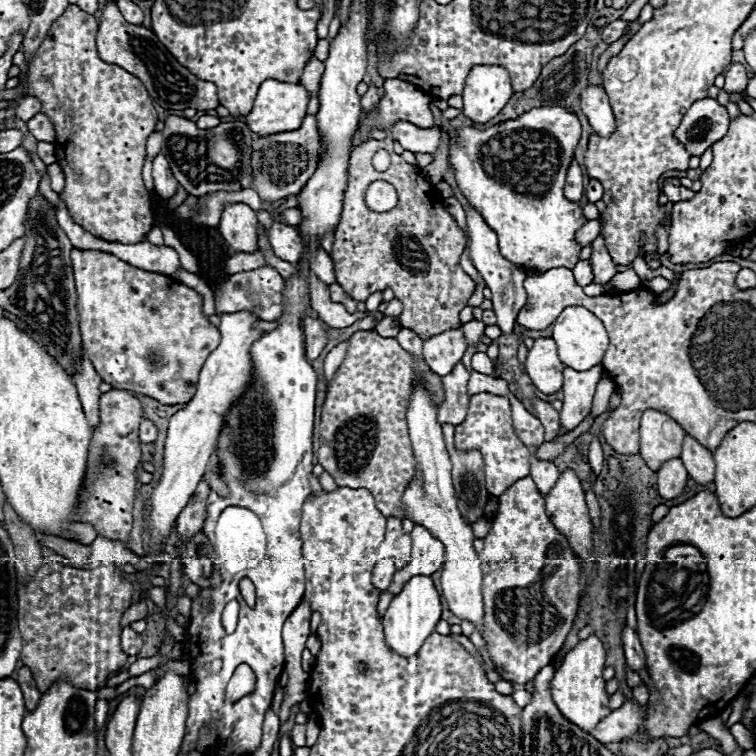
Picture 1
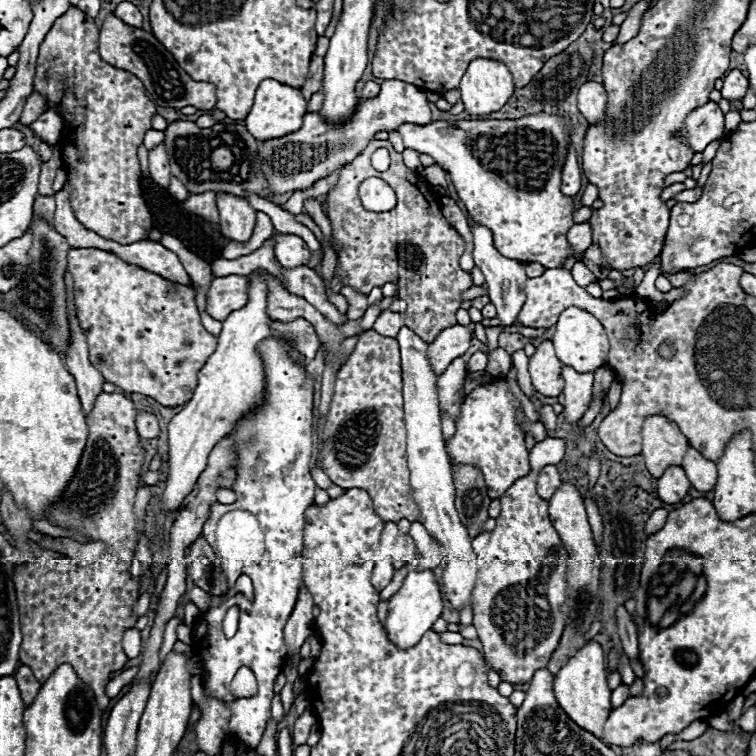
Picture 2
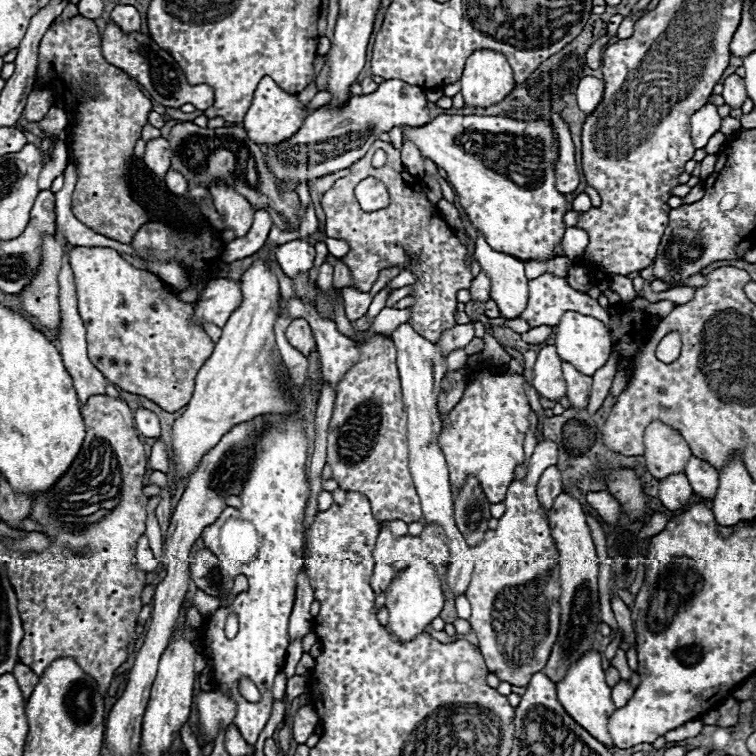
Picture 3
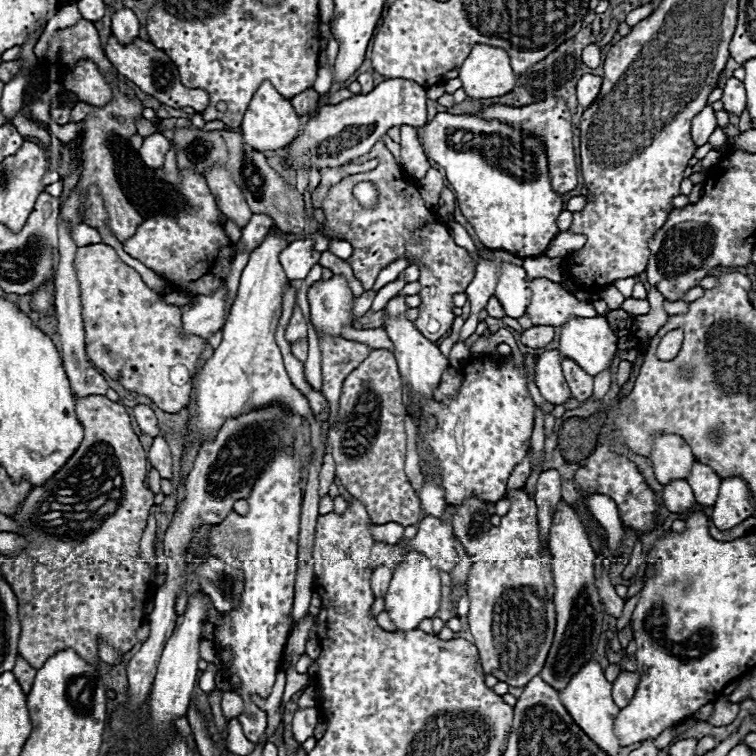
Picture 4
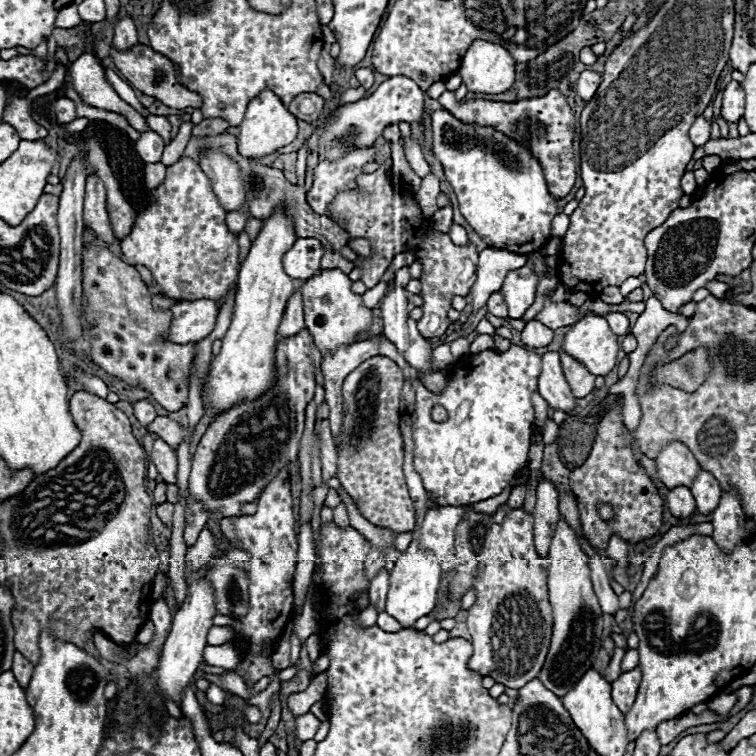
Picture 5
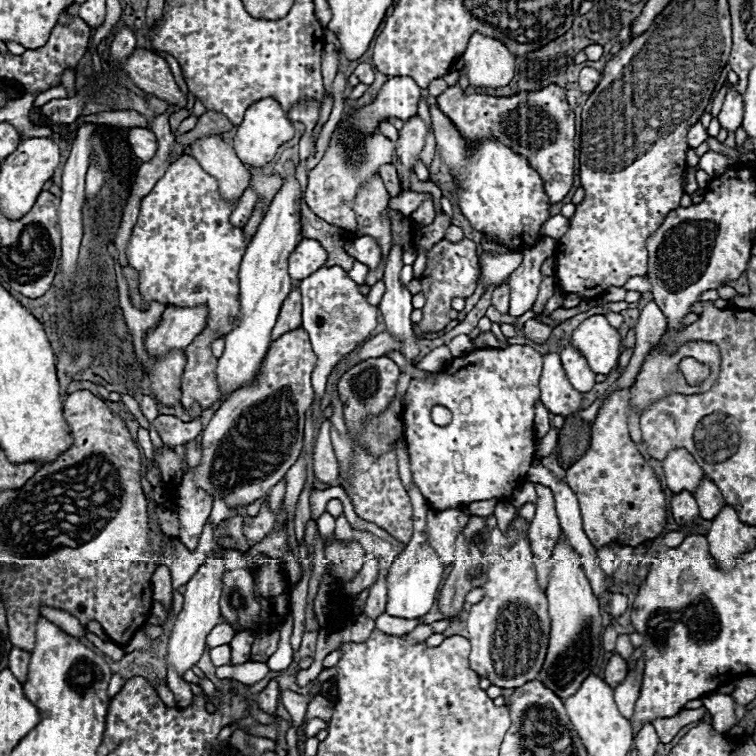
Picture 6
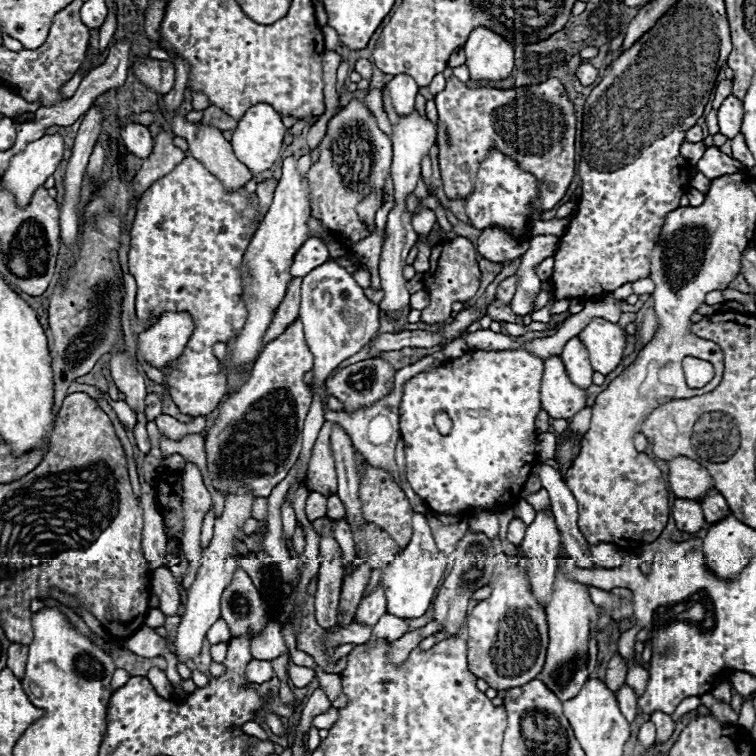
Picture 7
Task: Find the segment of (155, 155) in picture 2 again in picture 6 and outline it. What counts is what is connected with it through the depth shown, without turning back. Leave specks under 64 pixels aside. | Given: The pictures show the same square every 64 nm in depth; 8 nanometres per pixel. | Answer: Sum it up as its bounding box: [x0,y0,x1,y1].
[128,128,156,160]

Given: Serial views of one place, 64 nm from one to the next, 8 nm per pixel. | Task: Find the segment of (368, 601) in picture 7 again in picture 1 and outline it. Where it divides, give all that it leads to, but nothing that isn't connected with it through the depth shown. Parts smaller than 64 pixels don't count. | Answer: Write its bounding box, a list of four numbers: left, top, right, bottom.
[372,560,396,590]

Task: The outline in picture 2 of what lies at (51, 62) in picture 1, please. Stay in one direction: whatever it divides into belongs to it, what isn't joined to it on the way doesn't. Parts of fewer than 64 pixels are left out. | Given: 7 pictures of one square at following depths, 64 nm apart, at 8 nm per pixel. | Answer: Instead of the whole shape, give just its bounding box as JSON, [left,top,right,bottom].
[34,6,156,244]

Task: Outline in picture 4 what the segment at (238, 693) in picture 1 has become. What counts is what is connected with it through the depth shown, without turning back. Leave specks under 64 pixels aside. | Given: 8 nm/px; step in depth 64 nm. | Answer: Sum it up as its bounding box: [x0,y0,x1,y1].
[252,671,286,735]

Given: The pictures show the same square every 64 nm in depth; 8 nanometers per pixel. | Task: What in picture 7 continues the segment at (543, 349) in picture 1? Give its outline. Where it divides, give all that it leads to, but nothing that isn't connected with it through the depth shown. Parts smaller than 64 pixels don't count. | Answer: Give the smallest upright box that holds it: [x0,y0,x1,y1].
[542,356,586,420]

